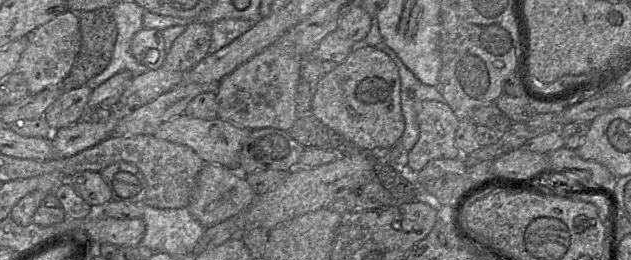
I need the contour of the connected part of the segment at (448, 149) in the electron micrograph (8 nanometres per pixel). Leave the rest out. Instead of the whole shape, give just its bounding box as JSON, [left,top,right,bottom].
[407,101,462,173]

